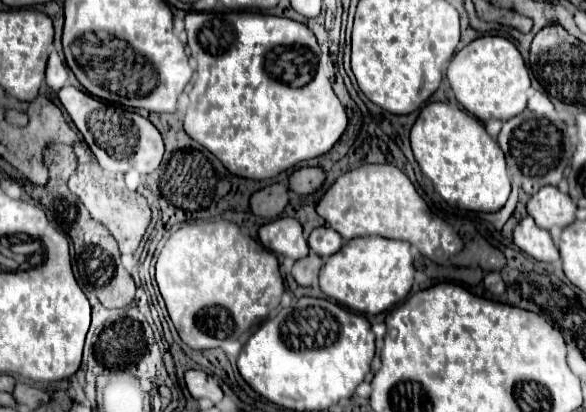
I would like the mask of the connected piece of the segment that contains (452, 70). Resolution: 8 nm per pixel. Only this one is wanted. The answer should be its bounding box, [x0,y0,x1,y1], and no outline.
[446,35,530,121]

